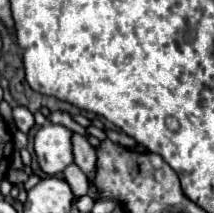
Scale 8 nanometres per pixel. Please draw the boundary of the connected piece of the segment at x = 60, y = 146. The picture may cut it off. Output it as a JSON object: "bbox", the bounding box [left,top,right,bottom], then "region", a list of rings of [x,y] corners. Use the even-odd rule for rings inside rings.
{"bbox":[34,123,72,175],"region":[[[46,123],[38,129],[34,137],[34,151],[38,157],[38,165],[46,175],[60,175],[72,159],[72,131],[62,125]]]}

